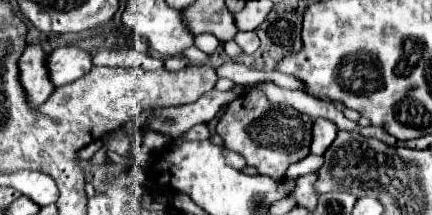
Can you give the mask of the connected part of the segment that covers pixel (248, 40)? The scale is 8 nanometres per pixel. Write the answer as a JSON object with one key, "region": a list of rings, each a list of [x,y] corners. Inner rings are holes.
{"region":[[[255,31],[237,33],[233,39],[235,39],[235,43],[241,47],[241,51],[243,51],[245,55],[251,55],[251,53],[255,53],[255,51],[259,49],[259,37],[257,37]]]}

